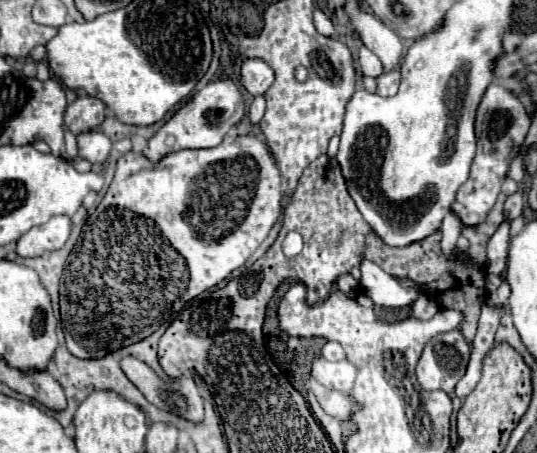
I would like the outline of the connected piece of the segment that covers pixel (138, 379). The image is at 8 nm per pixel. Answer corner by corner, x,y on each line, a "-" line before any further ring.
124,357
120,365
126,377
144,393
150,403
178,417
184,417
190,423
202,423
204,401
194,379
174,379
164,383
146,363
134,357

